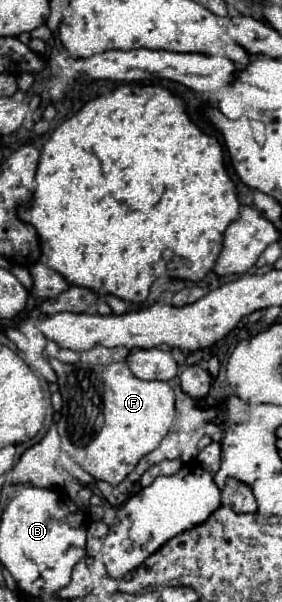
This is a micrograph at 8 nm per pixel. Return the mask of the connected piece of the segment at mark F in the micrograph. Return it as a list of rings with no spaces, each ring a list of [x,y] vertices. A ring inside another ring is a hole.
[[[49,358],[49,364],[59,376],[59,392],[63,396],[61,420],[57,422],[57,432],[61,436],[63,450],[97,480],[105,480],[113,486],[123,482],[125,476],[135,468],[135,464],[145,454],[155,450],[175,424],[175,392],[171,384],[159,380],[139,380],[137,376],[133,376],[125,360],[107,366],[97,366],[87,362],[63,364],[57,358]]]

